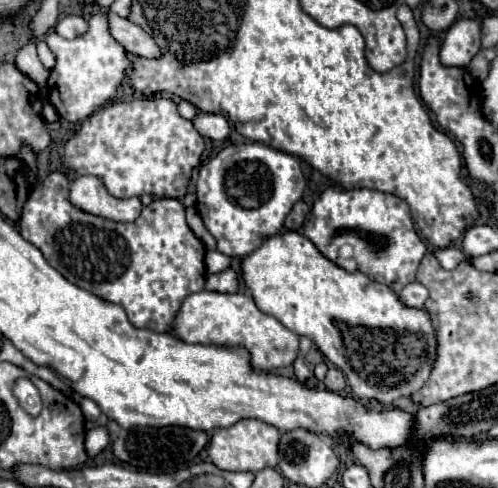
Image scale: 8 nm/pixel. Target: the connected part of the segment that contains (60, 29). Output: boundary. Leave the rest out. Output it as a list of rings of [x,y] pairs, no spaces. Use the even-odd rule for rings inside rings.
[[[65,16],[55,26],[55,32],[61,38],[67,38],[67,40],[73,40],[73,38],[81,36],[85,30],[87,30],[87,22],[81,16]]]

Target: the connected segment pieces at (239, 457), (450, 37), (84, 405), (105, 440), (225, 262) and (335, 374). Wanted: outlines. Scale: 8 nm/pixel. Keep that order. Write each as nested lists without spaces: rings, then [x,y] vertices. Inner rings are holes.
[[[239,420],[229,428],[217,428],[209,442],[209,456],[213,464],[221,470],[231,472],[259,472],[267,466],[277,466],[277,444],[279,444],[279,430],[261,420]]]
[[[459,20],[447,32],[439,50],[443,66],[467,68],[471,58],[481,50],[481,26],[477,20]]]
[[[83,398],[79,405],[83,415],[88,420],[97,421],[102,413],[97,404],[95,404],[95,402],[89,398]]]
[[[95,426],[91,430],[87,430],[87,438],[85,438],[85,450],[87,454],[93,458],[97,456],[105,446],[109,444],[109,432],[103,426]]]
[[[209,252],[205,254],[205,266],[207,266],[207,274],[217,274],[221,270],[227,270],[231,264],[231,258],[221,254],[221,252]]]
[[[331,368],[331,370],[327,372],[327,376],[325,376],[323,384],[325,384],[325,388],[327,388],[327,390],[341,392],[341,390],[345,388],[345,384],[347,384],[347,382],[345,382],[345,376],[343,376],[343,372],[341,372],[341,370]]]

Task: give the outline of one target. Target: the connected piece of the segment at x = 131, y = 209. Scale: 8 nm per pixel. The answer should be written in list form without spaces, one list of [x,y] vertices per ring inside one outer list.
[[[77,176],[69,186],[69,200],[87,214],[115,222],[133,222],[143,208],[139,198],[113,198],[97,176]]]

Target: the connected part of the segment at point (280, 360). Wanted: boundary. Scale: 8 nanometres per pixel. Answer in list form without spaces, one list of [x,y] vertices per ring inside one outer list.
[[[195,292],[189,294],[175,320],[171,324],[175,336],[187,344],[205,344],[205,346],[227,346],[227,348],[245,348],[249,352],[249,364],[253,370],[273,370],[293,364],[299,352],[299,336],[287,330],[277,318],[263,314],[253,298],[245,292],[221,294],[221,292]]]

